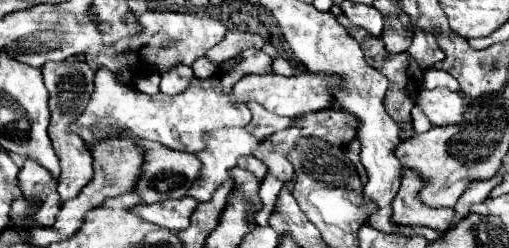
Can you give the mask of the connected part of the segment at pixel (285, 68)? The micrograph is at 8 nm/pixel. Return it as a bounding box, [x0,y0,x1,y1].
[272,58,298,76]

